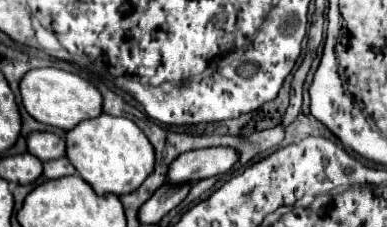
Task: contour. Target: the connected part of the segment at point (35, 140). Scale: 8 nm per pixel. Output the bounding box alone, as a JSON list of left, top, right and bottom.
[27,131,65,161]

